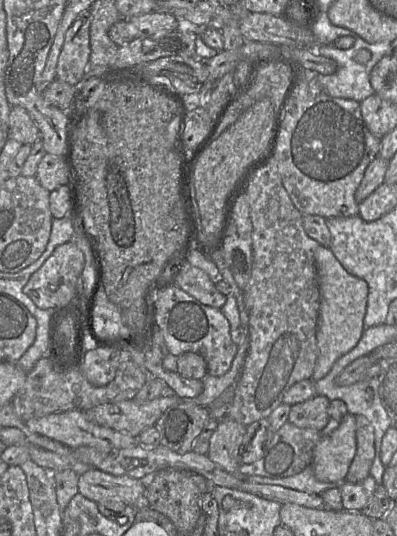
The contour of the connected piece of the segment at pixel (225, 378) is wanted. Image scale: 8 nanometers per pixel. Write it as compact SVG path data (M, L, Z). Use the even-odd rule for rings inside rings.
M249 320L248 329L244 328L244 335L240 343L237 345L237 352L232 361L230 369L222 376L212 376L206 374L202 379L203 391L195 398L192 398L195 403L208 407L214 400L216 400L222 392L235 384L235 381L240 376L243 367L244 359L249 347Z

